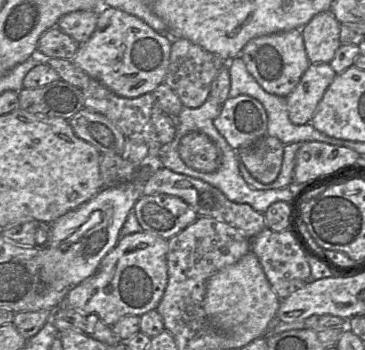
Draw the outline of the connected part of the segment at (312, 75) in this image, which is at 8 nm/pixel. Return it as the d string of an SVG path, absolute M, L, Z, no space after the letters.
M310 63L309 67L302 75L297 86L288 96L286 96L288 114L292 123L296 125L304 125L310 123L318 103L322 99L327 88L334 80L335 76L336 73L329 63Z

